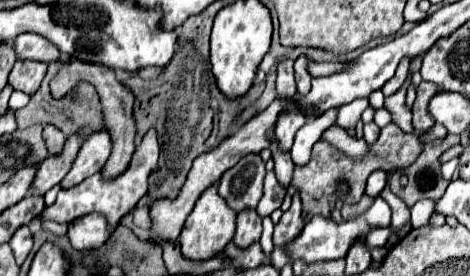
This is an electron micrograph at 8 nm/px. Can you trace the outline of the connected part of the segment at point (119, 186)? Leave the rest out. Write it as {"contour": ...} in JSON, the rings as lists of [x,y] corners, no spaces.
{"contour":[[[151,129],[143,141],[135,147],[135,153],[133,153],[133,159],[131,159],[131,165],[127,167],[127,171],[123,175],[119,175],[117,179],[113,181],[105,181],[101,177],[101,173],[93,175],[93,177],[87,177],[83,183],[79,183],[77,187],[71,187],[67,191],[59,191],[57,195],[57,201],[55,205],[47,207],[41,215],[43,221],[51,219],[51,221],[57,221],[57,223],[71,223],[87,213],[93,213],[93,211],[99,211],[107,217],[109,225],[115,227],[119,223],[119,219],[129,213],[137,203],[139,199],[145,195],[147,191],[147,179],[151,175],[151,171],[157,169],[157,163],[159,163],[159,143],[157,143],[157,135],[155,135],[155,129]]]}

